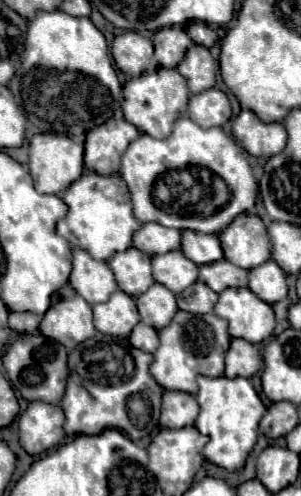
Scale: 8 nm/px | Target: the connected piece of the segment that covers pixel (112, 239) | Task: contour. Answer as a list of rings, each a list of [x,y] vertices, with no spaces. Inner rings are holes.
[[[86,172],[78,178],[62,196],[68,206],[68,214],[59,221],[57,233],[70,244],[90,252],[94,260],[110,260],[114,252],[124,252],[132,246],[132,234],[140,228],[140,222],[132,214],[132,202],[124,180],[114,176],[100,176]]]

